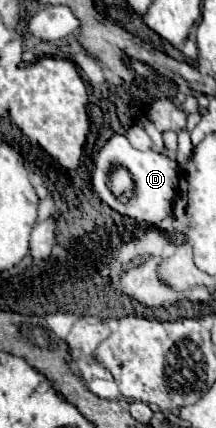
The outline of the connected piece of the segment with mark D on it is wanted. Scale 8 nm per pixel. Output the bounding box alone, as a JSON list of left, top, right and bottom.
[93,135,179,223]

